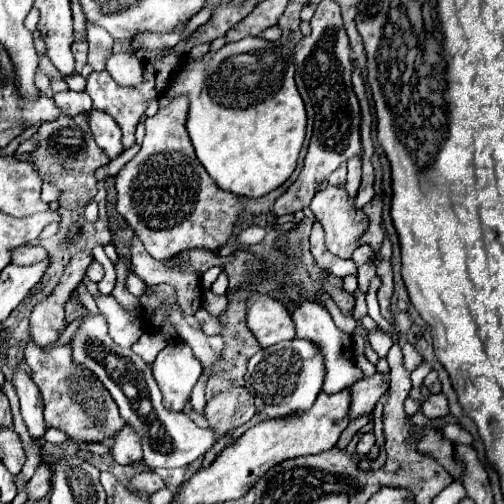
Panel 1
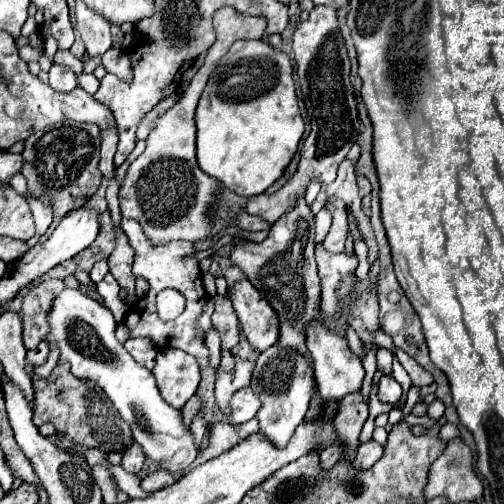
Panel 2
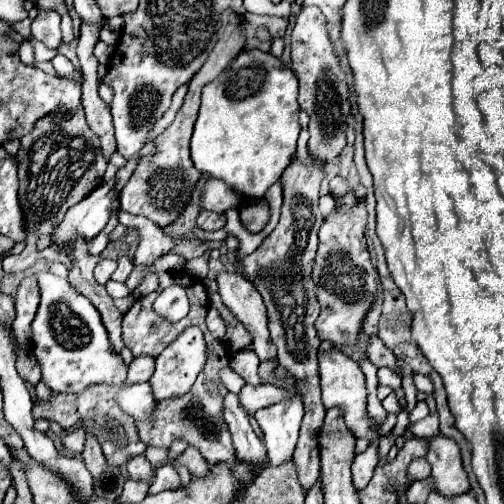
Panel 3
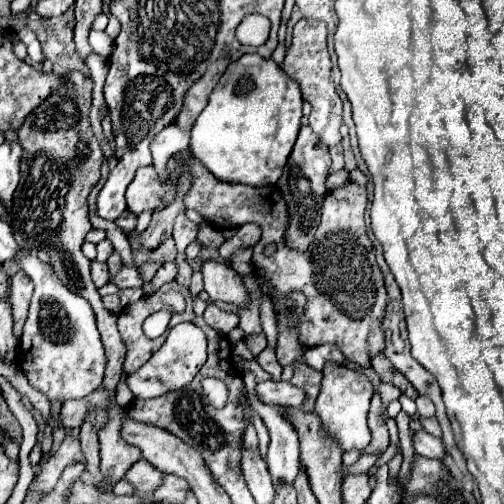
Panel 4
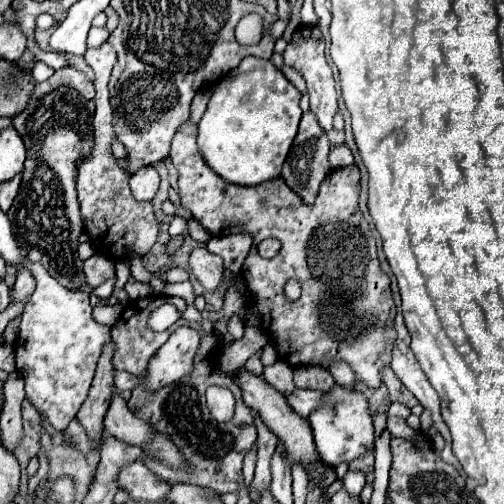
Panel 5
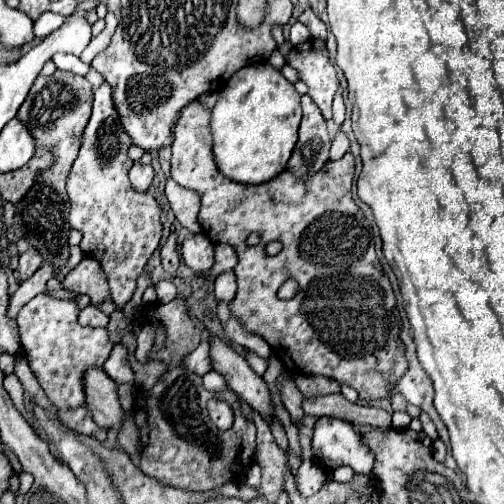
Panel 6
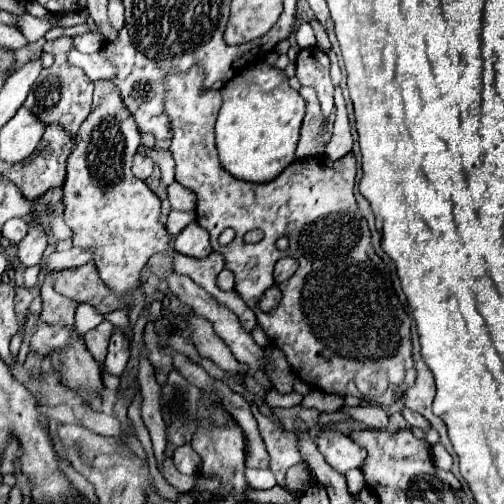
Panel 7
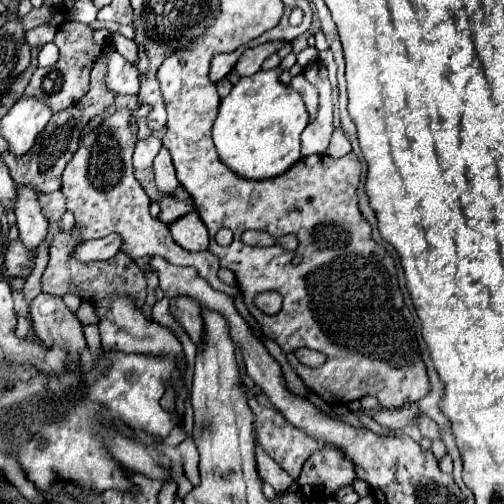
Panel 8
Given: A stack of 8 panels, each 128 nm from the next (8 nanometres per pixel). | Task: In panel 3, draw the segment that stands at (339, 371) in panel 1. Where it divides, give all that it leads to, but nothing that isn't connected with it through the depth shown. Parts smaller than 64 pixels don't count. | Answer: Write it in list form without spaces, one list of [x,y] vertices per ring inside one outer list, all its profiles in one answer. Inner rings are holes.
[[[340,350],[320,352],[318,362],[320,362],[320,378],[322,378],[322,404],[326,410],[338,408],[342,412],[342,418],[344,418],[348,430],[356,438],[366,438],[372,444],[376,440],[376,436],[384,436],[392,430],[392,426],[396,424],[396,416],[388,416],[388,420],[380,428],[374,428],[374,422],[368,418],[368,414],[366,414],[368,390],[364,386],[364,374],[356,362],[352,362]]]

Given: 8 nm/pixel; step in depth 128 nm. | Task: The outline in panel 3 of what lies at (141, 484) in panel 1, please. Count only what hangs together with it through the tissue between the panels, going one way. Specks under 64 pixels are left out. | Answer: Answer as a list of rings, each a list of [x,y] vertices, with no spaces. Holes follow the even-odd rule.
[[[170,464],[160,466],[156,470],[154,482],[150,484],[150,494],[158,494],[158,492],[164,492],[164,490],[176,490],[176,488],[180,488],[178,472]]]

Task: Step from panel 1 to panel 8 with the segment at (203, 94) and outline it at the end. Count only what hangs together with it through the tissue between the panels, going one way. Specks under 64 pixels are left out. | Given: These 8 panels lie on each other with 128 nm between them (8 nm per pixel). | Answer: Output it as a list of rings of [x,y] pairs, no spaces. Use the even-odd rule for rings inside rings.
[[[278,66],[272,70],[260,70],[248,78],[240,78],[240,82],[232,88],[232,92],[220,102],[218,118],[214,122],[214,146],[218,150],[220,160],[242,178],[250,178],[250,180],[274,178],[284,174],[302,158],[300,134],[308,124],[308,112],[304,102],[300,100],[300,94],[280,82],[280,74],[282,68]]]

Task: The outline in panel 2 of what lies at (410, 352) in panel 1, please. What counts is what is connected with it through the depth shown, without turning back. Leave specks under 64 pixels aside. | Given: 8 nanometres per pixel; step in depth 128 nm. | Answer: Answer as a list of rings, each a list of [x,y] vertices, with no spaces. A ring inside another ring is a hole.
[[[396,350],[396,358],[398,358],[398,360],[400,360],[400,364],[404,366],[404,370],[410,374],[410,380],[412,380],[412,384],[414,384],[414,386],[422,388],[422,386],[428,386],[428,384],[432,384],[432,382],[434,382],[432,374],[430,374],[430,372],[426,372],[424,368],[420,368],[420,366],[416,364],[416,360],[412,360],[406,352]]]

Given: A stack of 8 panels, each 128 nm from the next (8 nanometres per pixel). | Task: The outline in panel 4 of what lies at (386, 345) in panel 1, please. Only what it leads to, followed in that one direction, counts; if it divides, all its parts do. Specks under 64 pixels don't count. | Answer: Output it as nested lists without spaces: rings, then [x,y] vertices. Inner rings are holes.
[[[382,382],[380,388],[378,388],[378,392],[380,392],[380,398],[382,398],[382,414],[380,414],[380,418],[386,422],[386,420],[388,420],[388,412],[386,412],[388,404],[394,402],[394,400],[398,400],[402,392],[400,392],[396,386],[388,384],[388,382]]]

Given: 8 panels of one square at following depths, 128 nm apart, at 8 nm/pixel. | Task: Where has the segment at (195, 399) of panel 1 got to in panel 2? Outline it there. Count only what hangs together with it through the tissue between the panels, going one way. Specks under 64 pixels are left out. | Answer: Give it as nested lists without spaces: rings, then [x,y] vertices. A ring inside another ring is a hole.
[[[196,415],[192,419],[190,430],[193,435],[196,447],[199,448],[207,432],[206,426],[201,416]]]

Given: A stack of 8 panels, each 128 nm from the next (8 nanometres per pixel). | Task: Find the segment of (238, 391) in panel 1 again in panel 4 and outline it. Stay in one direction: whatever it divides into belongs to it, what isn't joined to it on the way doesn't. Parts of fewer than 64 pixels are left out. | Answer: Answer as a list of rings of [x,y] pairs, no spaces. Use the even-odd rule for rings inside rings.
[[[272,380],[258,382],[256,392],[264,404],[274,404],[274,406],[302,408],[306,400],[306,392],[302,388],[292,386],[290,382],[272,382]]]

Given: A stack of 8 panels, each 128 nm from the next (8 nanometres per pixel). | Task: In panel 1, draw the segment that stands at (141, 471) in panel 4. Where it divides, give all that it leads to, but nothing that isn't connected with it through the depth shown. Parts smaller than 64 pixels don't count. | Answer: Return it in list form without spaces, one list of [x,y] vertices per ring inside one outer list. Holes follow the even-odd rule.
[[[124,428],[120,434],[114,436],[112,446],[112,458],[114,462],[126,466],[126,464],[138,464],[142,460],[142,448],[140,448],[140,436],[132,432],[132,428]]]

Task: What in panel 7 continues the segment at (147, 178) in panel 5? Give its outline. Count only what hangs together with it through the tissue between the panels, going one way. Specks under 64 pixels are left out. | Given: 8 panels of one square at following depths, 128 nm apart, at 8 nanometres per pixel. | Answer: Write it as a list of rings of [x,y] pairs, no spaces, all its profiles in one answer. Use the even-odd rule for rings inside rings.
[[[136,152],[132,172],[134,172],[134,174],[140,178],[140,180],[146,180],[146,178],[152,174],[152,170],[154,170],[154,162],[152,162],[152,160],[150,160],[146,154]]]

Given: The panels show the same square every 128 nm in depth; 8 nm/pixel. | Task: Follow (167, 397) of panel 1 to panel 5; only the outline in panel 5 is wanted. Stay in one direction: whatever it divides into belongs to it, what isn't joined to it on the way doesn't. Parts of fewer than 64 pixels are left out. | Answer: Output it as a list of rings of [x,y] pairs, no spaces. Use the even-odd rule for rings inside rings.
[[[178,328],[150,360],[144,386],[148,390],[156,390],[186,376],[192,370],[192,358],[196,354],[198,342],[200,334],[196,330]],[[114,370],[114,386],[118,390],[132,390],[136,388],[140,382],[136,376],[132,376],[130,372],[120,372],[120,370]]]

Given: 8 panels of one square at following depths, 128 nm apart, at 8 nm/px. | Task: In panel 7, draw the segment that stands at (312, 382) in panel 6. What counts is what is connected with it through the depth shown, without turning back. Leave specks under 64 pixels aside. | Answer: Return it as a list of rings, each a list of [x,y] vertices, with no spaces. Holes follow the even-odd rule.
[[[312,390],[308,396],[304,396],[302,406],[316,408],[320,412],[336,412],[336,410],[340,410],[344,406],[344,398],[332,396],[332,394],[320,392],[320,390]]]

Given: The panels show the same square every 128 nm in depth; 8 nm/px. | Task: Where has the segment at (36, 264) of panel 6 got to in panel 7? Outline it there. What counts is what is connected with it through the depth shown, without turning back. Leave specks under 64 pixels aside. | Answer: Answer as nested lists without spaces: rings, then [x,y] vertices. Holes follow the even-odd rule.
[[[34,220],[28,222],[28,234],[18,244],[18,258],[24,266],[36,266],[42,260],[42,252],[48,244],[48,232]]]

